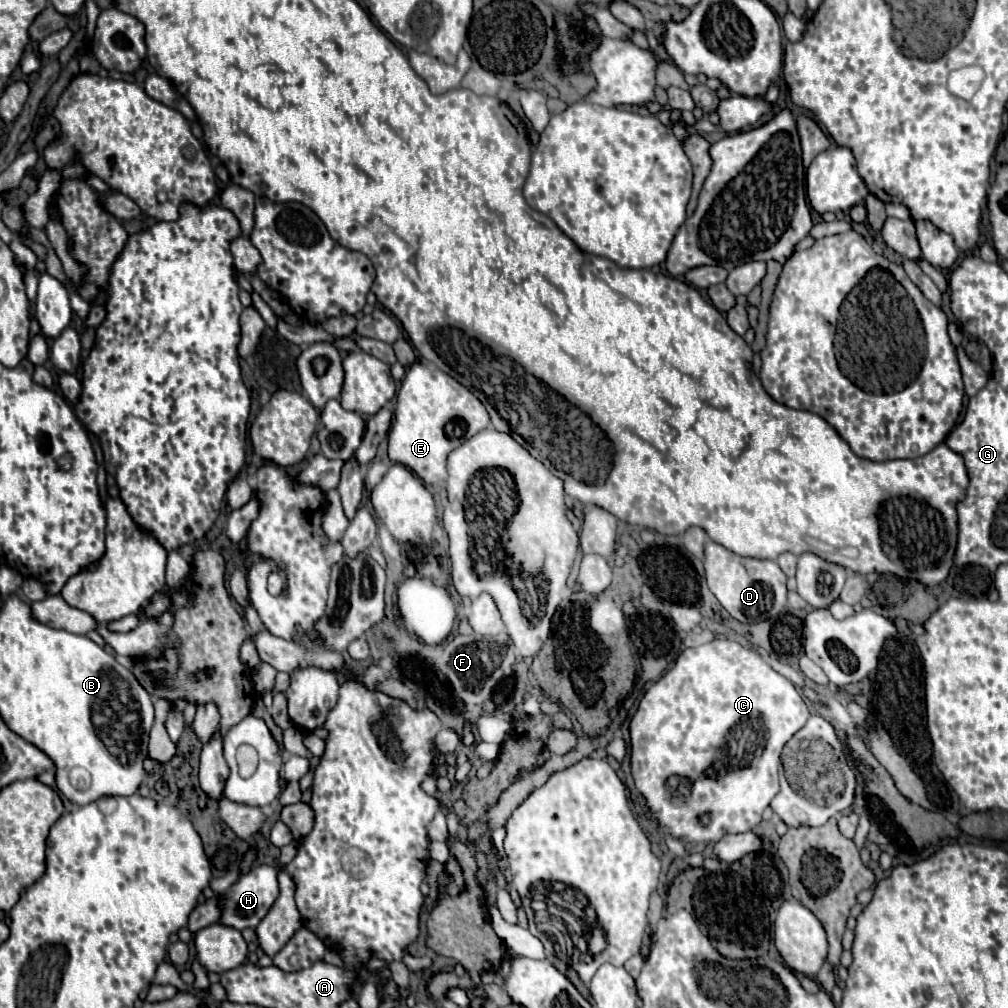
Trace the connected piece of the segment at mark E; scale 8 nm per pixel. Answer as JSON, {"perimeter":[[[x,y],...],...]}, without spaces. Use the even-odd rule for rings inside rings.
{"perimeter":[[[413,364],[407,368],[401,390],[397,392],[395,420],[389,430],[389,460],[413,470],[425,486],[433,486],[447,478],[447,454],[489,424],[485,406],[455,378],[437,368]]]}

